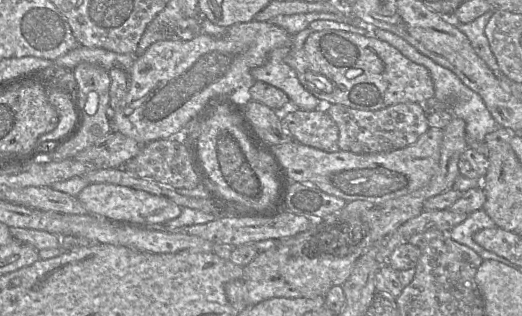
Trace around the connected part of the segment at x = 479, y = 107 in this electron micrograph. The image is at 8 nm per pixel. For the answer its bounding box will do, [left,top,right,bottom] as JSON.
[366,24,498,147]

